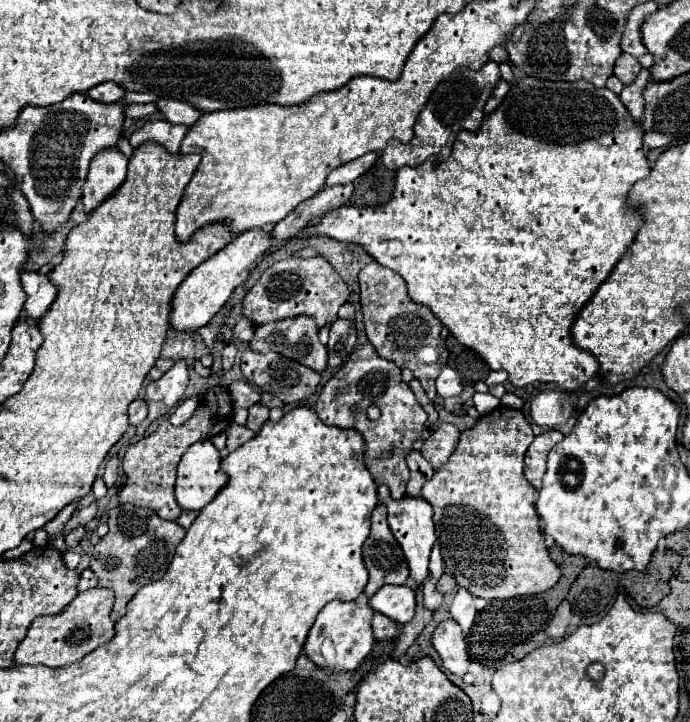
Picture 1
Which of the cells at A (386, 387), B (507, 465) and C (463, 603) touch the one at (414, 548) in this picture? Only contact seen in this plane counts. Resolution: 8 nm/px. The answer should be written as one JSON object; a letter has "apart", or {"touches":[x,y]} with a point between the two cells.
{"A":{"touches":[390,492]},"B":{"touches":[427,503]},"C":"apart"}

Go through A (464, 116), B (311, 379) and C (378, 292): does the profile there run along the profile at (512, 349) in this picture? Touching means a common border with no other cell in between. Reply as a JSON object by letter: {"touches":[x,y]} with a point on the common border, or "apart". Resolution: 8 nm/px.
{"A":{"touches":[448,153]},"B":"apart","C":{"touches":[407,291]}}

